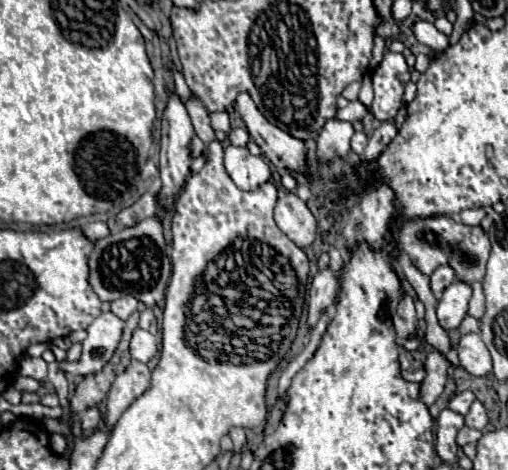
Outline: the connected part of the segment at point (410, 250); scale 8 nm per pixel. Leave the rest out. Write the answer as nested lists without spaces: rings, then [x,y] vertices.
[[[433,217],[433,219],[411,219],[401,225],[397,231],[399,249],[409,255],[413,265],[425,273],[431,275],[439,265],[449,265],[455,271],[455,277],[463,283],[475,283],[483,281],[485,277],[485,265],[489,259],[489,237],[483,231],[481,225],[469,227],[461,221],[455,221],[453,217]]]

